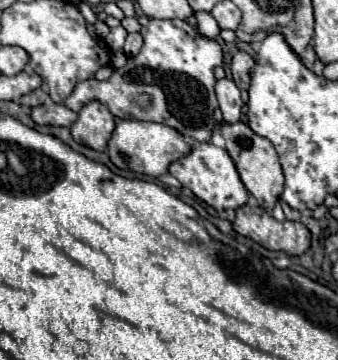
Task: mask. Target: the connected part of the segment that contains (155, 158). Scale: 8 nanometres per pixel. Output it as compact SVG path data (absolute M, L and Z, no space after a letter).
M120 120L114 128L108 146L110 146L110 160L116 168L132 170L154 178L168 174L168 166L174 160L180 160L192 152L192 146L176 128L156 122L140 122L140 120Z

